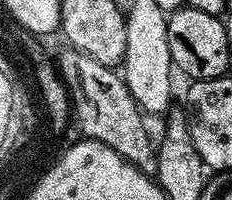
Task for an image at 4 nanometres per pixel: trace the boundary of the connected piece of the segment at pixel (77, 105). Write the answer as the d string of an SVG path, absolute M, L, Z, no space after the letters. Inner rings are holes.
M63 48L57 55L59 77L67 85L67 97L71 100L73 118L79 121L79 130L84 139L100 142L113 152L117 152L129 164L133 164L143 174L152 176L157 172L156 143L147 135L143 123L144 111L133 100L129 88L122 77L112 67L97 64L93 56L82 54L79 50Z

